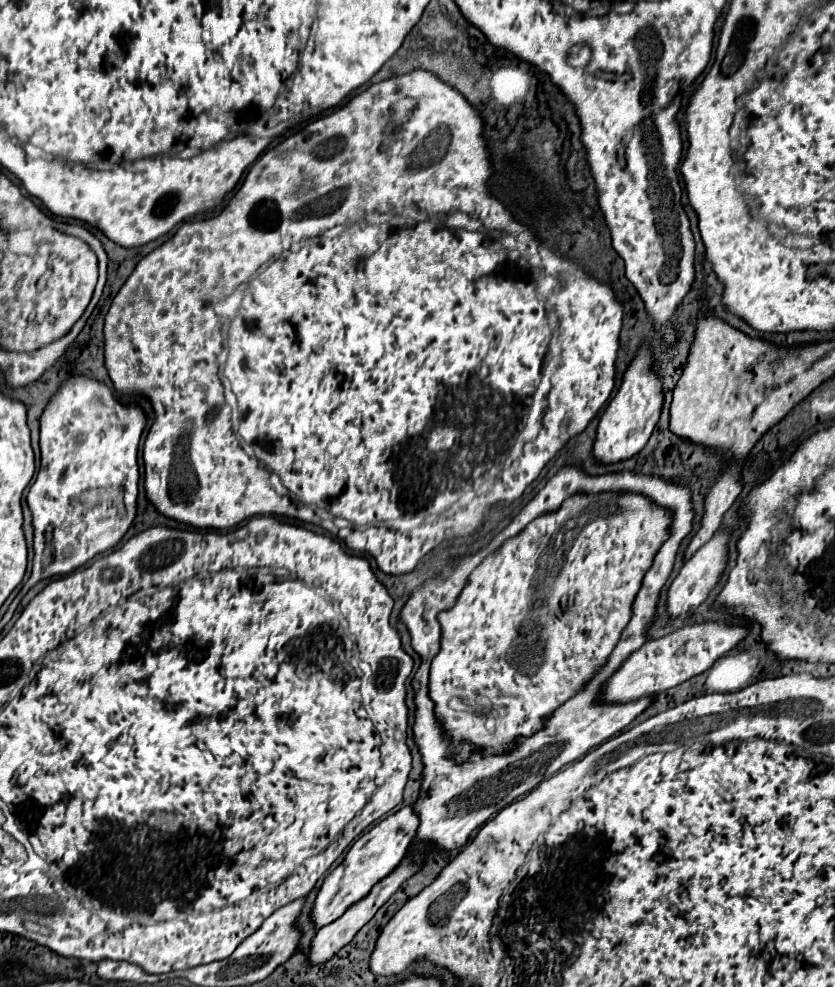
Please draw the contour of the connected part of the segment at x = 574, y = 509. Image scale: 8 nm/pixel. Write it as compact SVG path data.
M592 494L592 496L578 496L568 498L560 512L552 512L548 516L536 518L528 528L522 532L522 536L510 538L504 542L504 546L488 556L476 572L472 572L468 586L462 590L458 602L448 612L440 614L442 624L442 648L432 660L430 670L430 698L436 704L436 714L442 720L444 728L452 732L452 740L472 740L472 744L484 746L484 752L508 752L514 748L516 736L532 736L532 732L542 728L542 716L548 716L556 706L566 702L576 690L580 690L586 680L592 678L594 670L604 664L608 652L614 648L614 644L620 640L620 632L624 624L628 624L628 614L632 606L632 598L636 596L640 588L640 580L646 568L652 564L652 556L656 548L668 538L668 526L670 526L670 514L668 510L656 508L646 496L642 494Z

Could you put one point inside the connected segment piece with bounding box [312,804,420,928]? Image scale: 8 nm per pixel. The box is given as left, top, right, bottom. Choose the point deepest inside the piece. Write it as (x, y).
(378, 850)

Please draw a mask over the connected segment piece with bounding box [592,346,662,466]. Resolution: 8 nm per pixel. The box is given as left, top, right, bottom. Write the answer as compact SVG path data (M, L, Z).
M640 346L638 356L632 360L630 368L624 374L624 382L618 390L618 394L610 400L606 406L598 430L596 430L596 440L592 444L592 458L602 464L618 464L624 460L634 458L648 442L662 410L662 392L660 392L660 378L652 370L652 354L648 352L646 346Z

